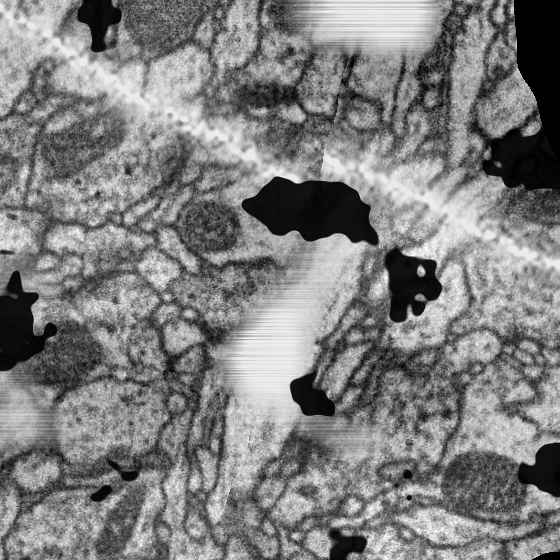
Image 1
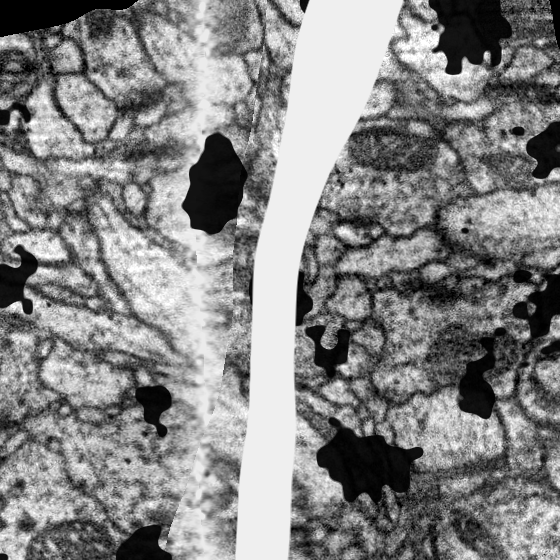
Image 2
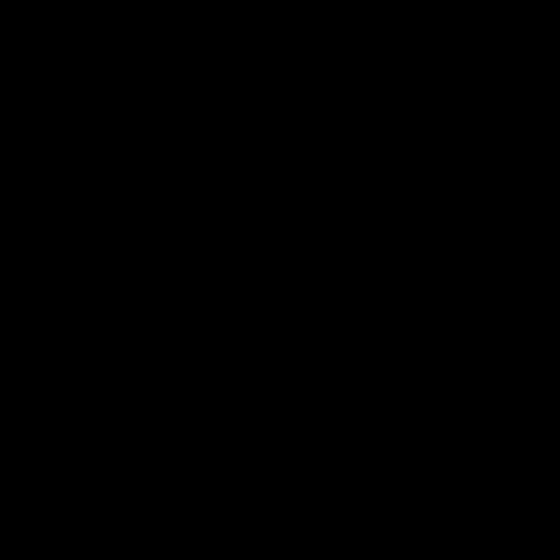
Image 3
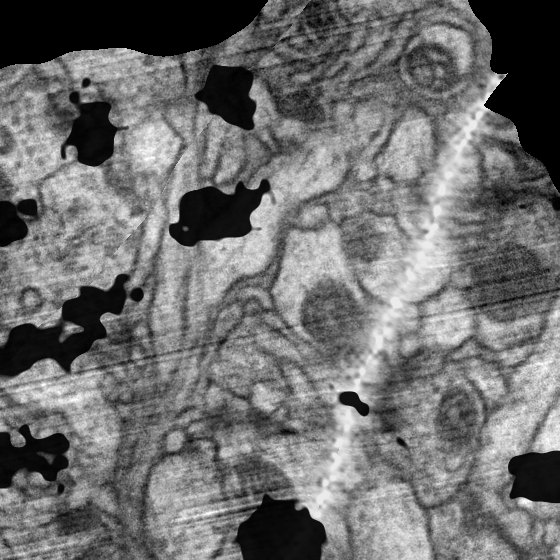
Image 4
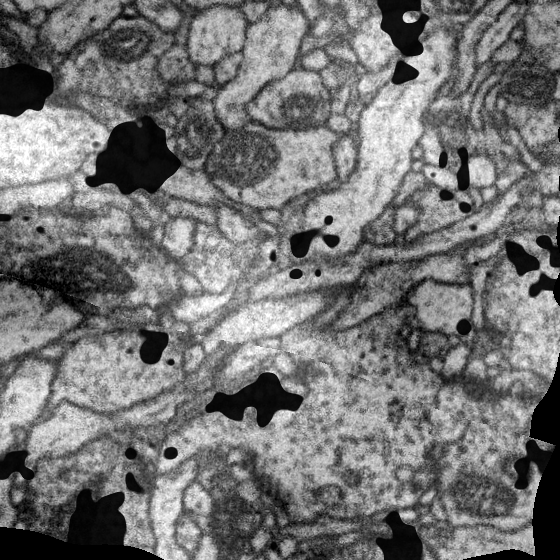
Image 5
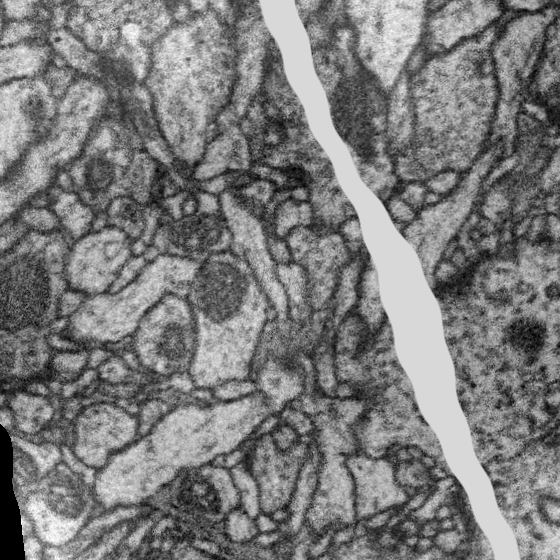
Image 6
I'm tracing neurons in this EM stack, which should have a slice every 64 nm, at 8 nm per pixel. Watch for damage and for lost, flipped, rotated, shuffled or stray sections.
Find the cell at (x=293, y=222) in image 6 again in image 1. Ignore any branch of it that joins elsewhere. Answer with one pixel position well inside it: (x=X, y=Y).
(x=178, y=337)

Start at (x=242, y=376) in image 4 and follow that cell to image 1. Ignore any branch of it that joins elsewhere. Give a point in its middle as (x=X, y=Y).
(x=230, y=299)

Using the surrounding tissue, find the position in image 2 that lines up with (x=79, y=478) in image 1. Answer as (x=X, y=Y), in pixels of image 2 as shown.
(x=489, y=470)

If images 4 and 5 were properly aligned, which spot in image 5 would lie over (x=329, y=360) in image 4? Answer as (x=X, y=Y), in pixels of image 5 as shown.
(x=197, y=173)

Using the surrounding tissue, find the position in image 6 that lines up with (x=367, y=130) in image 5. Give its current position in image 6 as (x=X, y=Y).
(x=196, y=408)

